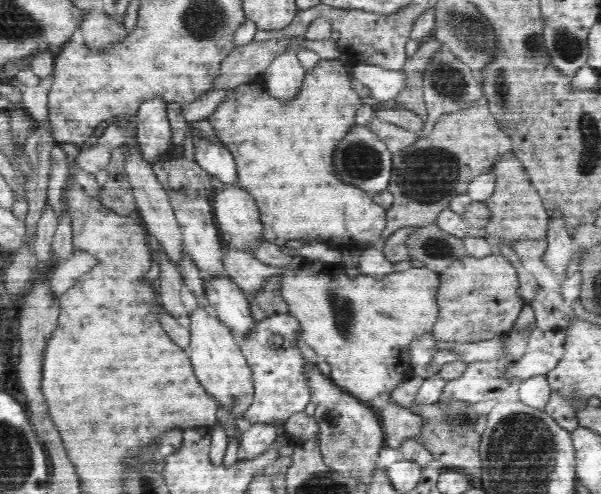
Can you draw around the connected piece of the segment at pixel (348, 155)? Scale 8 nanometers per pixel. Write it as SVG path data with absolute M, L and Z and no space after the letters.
M356 124L350 128L345 137L341 138L341 141L333 155L333 167L337 177L374 196L387 190L392 170L392 153L388 151L383 140L366 125Z

